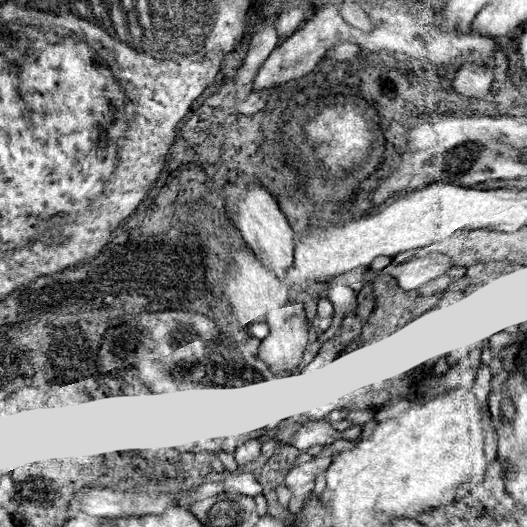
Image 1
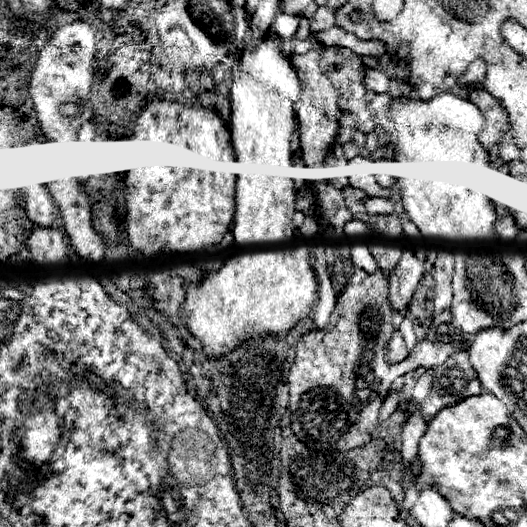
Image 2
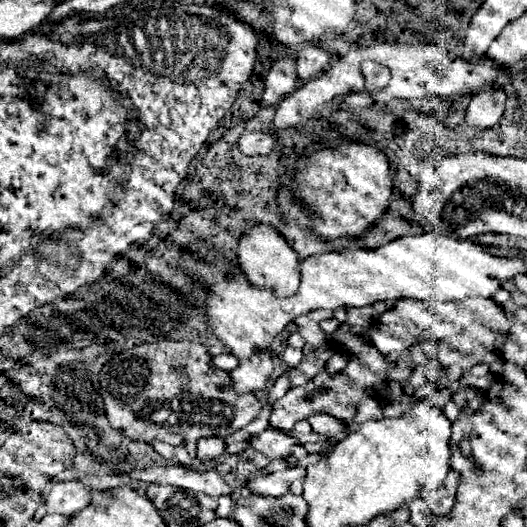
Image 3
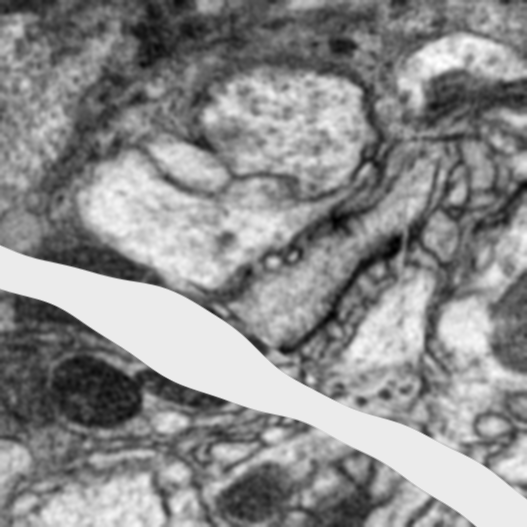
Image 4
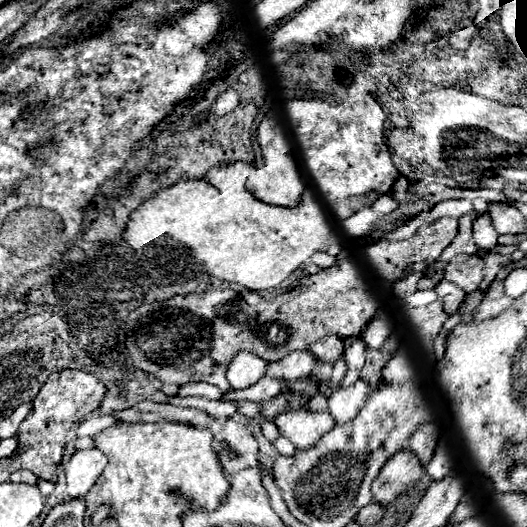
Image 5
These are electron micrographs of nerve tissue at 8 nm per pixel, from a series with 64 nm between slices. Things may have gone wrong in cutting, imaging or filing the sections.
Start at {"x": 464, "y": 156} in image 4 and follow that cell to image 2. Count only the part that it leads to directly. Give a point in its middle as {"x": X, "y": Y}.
{"x": 295, "y": 0}

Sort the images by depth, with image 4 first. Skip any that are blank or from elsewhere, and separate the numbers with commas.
4, 5, 2, 3, 1

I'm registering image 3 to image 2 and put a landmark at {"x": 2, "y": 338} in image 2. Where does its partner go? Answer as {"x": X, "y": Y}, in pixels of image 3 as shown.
{"x": 131, "y": 57}

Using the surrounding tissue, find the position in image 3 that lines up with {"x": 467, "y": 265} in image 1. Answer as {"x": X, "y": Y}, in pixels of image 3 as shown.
{"x": 438, "y": 342}

